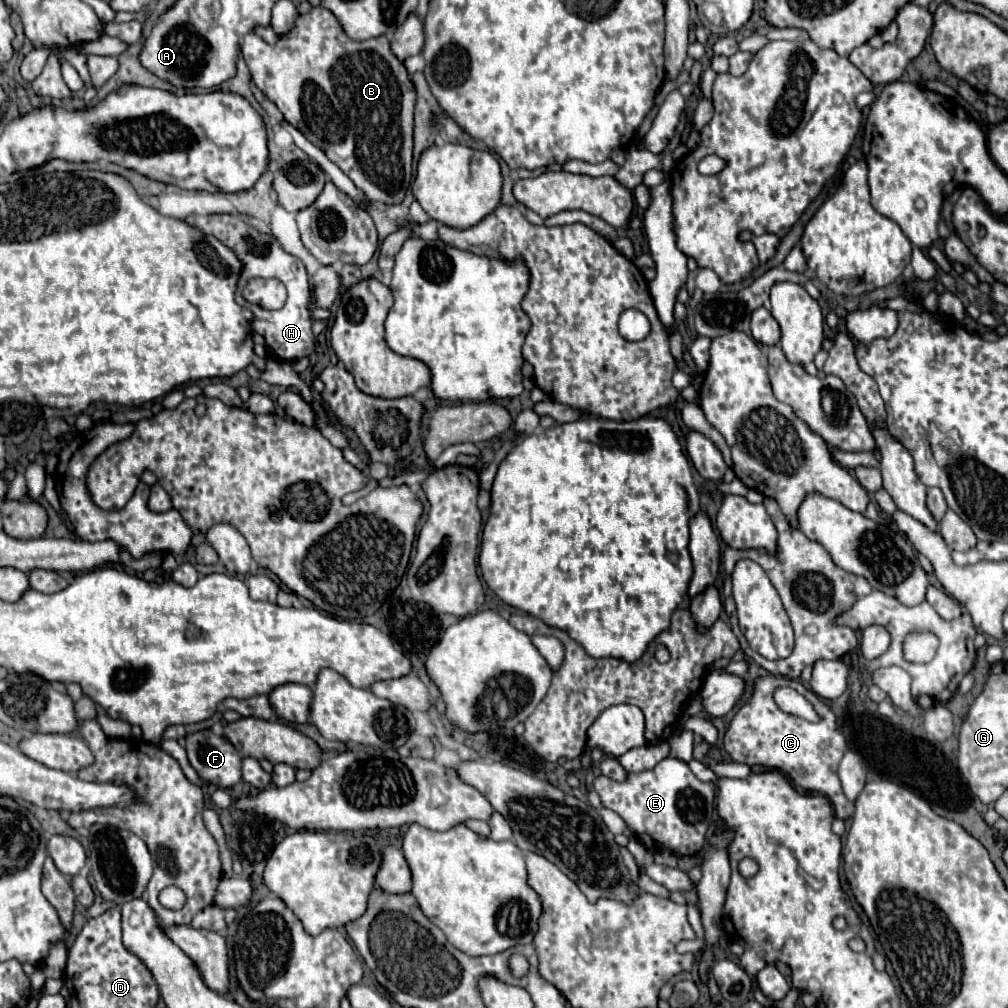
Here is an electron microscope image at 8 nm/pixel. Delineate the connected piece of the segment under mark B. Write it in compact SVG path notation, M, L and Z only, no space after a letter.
M316 6L308 14L298 16L294 30L290 34L278 38L278 42L274 46L266 44L258 34L248 34L248 36L242 38L242 48L240 50L242 50L242 58L244 58L250 74L252 74L252 82L256 84L256 88L260 88L264 92L264 96L278 106L278 110L282 112L282 116L288 124L292 124L296 130L300 130L316 148L324 150L326 156L356 184L356 188L360 188L366 194L368 200L380 202L380 204L400 204L404 200L404 194L408 190L408 182L412 182L412 128L414 128L416 92L414 92L414 86L408 78L408 72L406 72L404 64L392 54L390 42L386 40L386 36L368 38L368 40L362 40L362 42L350 40L342 32L342 28L340 28L338 20L332 16L332 12L328 12L322 6Z

